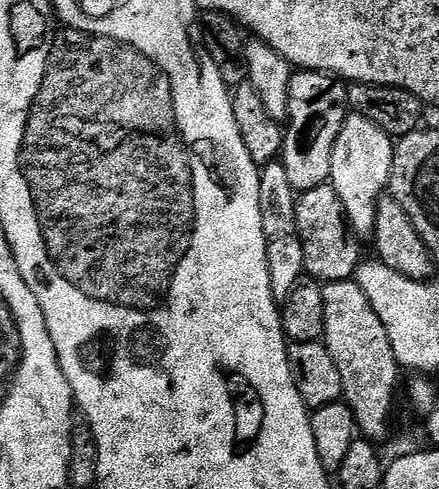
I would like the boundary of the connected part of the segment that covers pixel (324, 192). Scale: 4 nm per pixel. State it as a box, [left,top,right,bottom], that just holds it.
[296,183,362,284]

